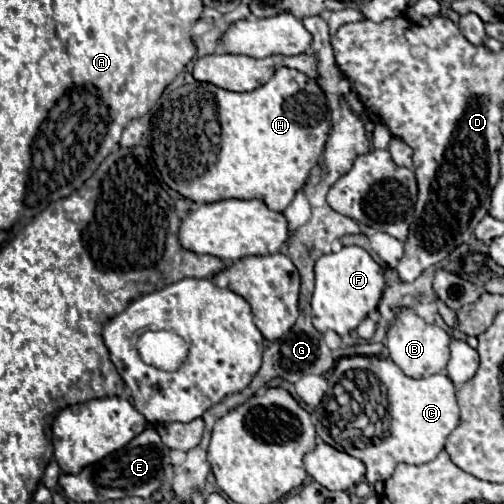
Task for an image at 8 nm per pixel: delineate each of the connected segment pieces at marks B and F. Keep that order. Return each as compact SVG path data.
M401 308L395 312L393 324L387 330L387 350L391 360L411 378L425 378L445 370L449 362L451 336L437 324L425 322L415 310Z
M343 246L339 252L321 256L315 264L315 290L311 298L311 320L315 330L321 334L333 330L339 336L347 336L377 310L383 288L383 268L369 256L367 250L359 246Z

